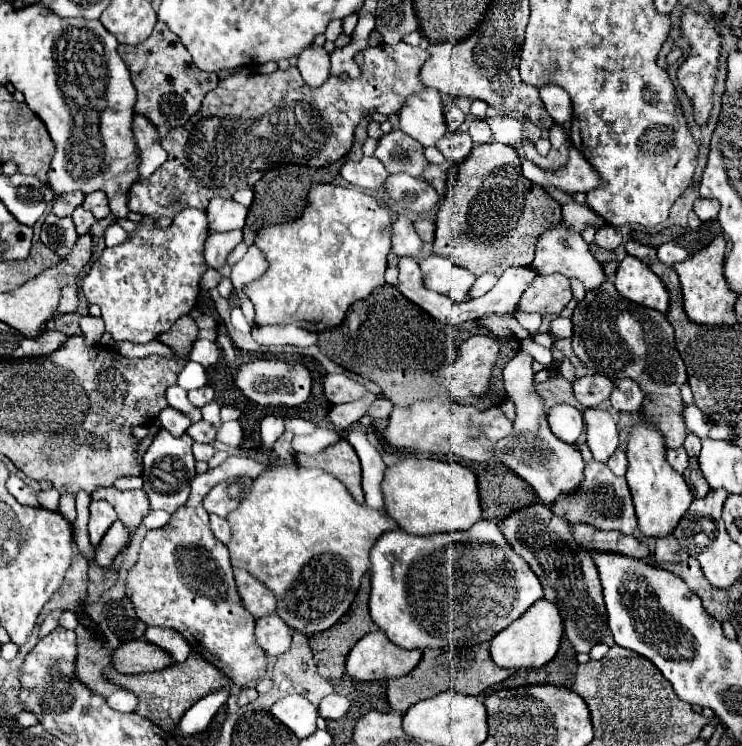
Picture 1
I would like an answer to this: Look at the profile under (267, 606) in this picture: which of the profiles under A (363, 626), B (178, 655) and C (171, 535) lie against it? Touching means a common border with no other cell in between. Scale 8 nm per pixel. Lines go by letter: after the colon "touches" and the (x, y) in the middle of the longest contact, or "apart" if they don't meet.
A: apart
B: apart
C: touches (240, 598)

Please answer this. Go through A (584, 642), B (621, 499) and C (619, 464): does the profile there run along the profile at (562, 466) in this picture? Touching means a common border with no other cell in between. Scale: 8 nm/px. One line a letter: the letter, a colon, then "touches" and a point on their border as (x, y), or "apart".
A: touches (543, 503)
B: touches (573, 491)
C: apart

